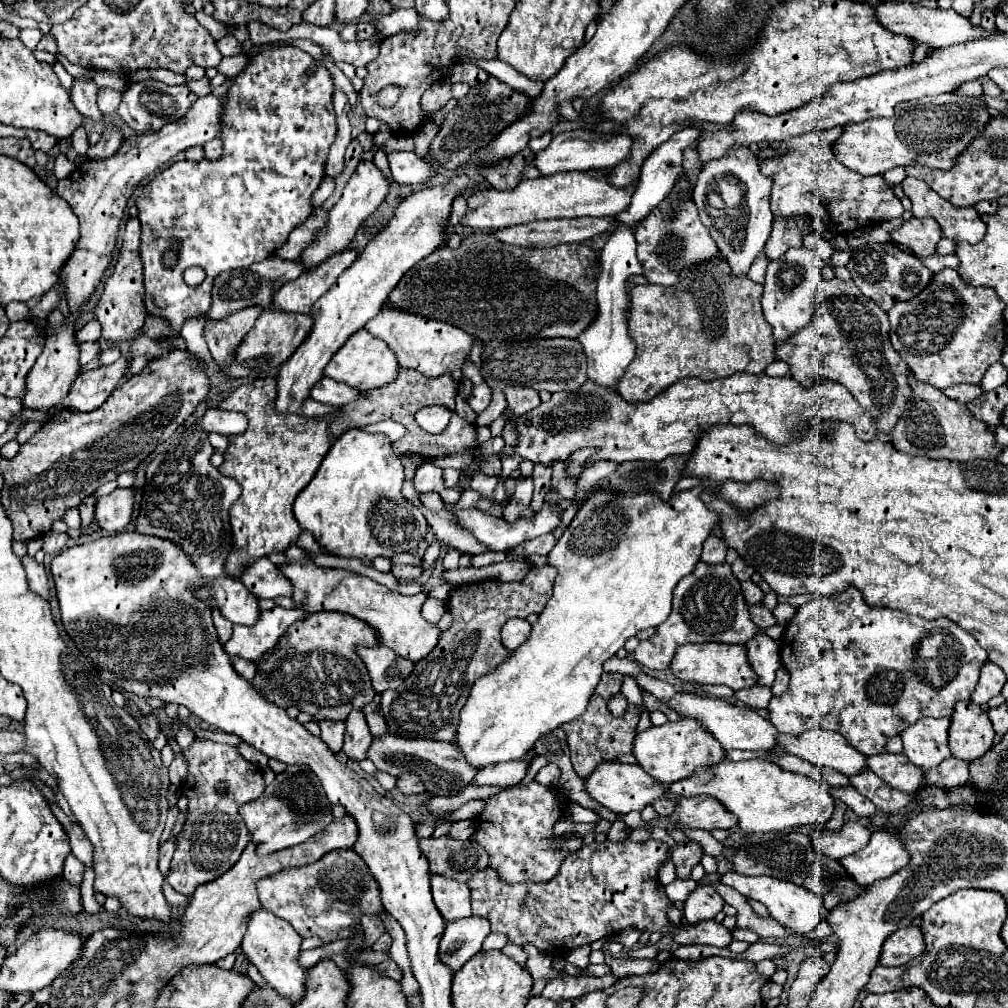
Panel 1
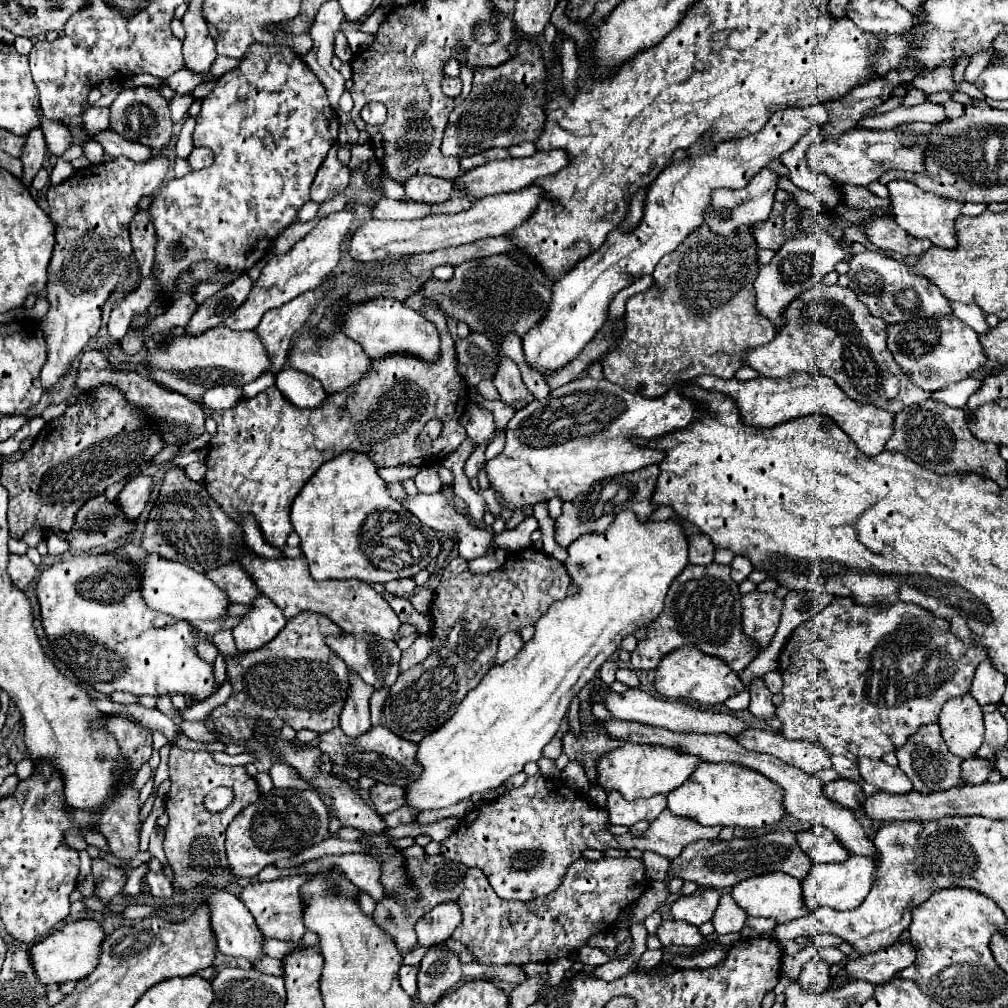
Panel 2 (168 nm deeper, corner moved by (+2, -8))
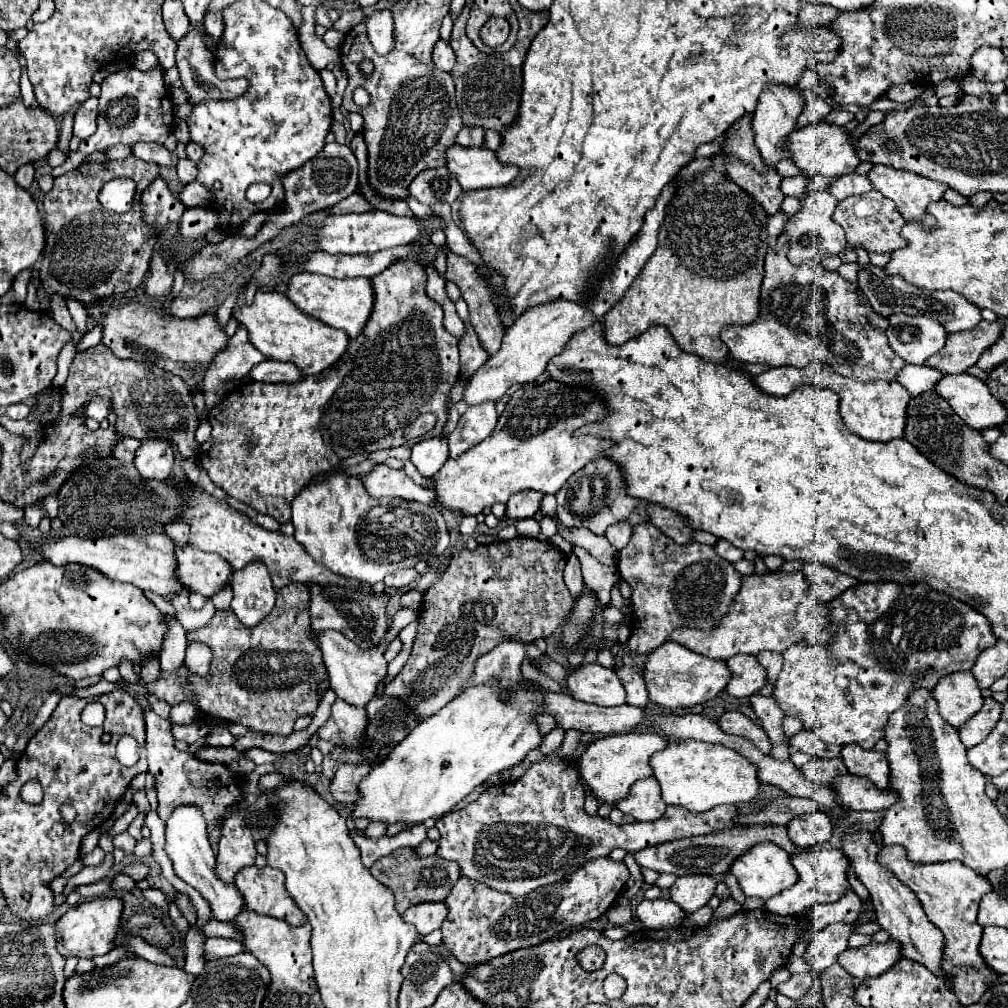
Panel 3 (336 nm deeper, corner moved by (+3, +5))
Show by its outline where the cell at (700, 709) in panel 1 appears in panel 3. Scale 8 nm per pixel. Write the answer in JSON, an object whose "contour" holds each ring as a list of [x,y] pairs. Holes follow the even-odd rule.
{"contour":[[[598,662],[584,664],[568,676],[568,692],[572,698],[598,704],[598,706],[622,706],[626,704],[626,688],[612,668],[604,668]]]}

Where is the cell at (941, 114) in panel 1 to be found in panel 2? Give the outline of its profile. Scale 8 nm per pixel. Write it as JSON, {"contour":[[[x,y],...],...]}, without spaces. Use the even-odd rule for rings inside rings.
{"contour":[[[907,123],[891,129],[891,131],[863,131],[849,129],[839,137],[829,137],[825,141],[813,143],[807,149],[807,159],[811,171],[819,175],[827,175],[833,183],[851,183],[851,185],[869,185],[877,181],[889,169],[903,169],[919,173],[923,171],[923,155],[927,147],[927,133],[933,125],[927,123]]]}

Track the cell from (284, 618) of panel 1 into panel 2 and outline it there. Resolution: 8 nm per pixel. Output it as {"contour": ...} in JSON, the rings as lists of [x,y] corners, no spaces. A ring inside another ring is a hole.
{"contour":[[[257,595],[255,601],[251,601],[251,611],[233,627],[237,651],[245,653],[267,645],[283,627],[285,617],[279,607],[267,595]]]}

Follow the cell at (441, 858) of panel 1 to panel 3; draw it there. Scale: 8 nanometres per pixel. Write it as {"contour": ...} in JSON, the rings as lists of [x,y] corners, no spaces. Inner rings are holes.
{"contour":[[[398,848],[392,854],[380,858],[372,866],[372,876],[388,886],[396,898],[396,912],[404,914],[410,906],[416,906],[420,902],[444,902],[446,896],[450,894],[452,886],[460,878],[460,866],[454,860],[440,858],[438,854],[418,858],[416,848]]]}

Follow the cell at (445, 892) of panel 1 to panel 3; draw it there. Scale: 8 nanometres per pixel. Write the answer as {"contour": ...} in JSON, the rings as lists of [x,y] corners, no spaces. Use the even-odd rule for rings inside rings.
{"contour":[[[428,902],[428,904],[416,904],[412,908],[408,908],[402,918],[404,922],[410,922],[416,926],[420,936],[430,934],[432,930],[440,928],[442,922],[446,920],[448,910],[444,902]]]}

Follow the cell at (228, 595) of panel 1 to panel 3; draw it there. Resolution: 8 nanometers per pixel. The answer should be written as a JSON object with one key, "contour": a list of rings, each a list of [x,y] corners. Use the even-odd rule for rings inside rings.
{"contour":[[[116,534],[116,536],[102,536],[102,538],[78,538],[78,536],[66,536],[66,538],[54,538],[40,546],[44,560],[62,566],[62,564],[86,564],[92,568],[98,568],[108,578],[114,578],[118,582],[128,582],[144,592],[160,594],[164,600],[170,600],[178,596],[180,592],[190,592],[188,586],[184,586],[178,578],[178,560],[174,554],[174,544],[166,534],[146,534],[146,536],[134,536],[134,534]]]}

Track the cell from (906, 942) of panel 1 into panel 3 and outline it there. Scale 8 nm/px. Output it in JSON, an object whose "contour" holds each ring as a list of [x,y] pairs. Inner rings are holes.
{"contour":[[[888,940],[882,944],[870,942],[860,948],[846,948],[838,954],[838,964],[854,978],[864,980],[870,976],[878,976],[892,968],[902,958],[900,944],[896,940]]]}

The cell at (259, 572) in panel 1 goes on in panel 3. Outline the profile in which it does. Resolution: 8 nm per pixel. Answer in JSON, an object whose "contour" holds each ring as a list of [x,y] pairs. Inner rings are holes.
{"contour":[[[176,546],[176,554],[180,570],[178,578],[182,578],[182,582],[186,582],[192,592],[214,596],[224,590],[224,586],[230,586],[234,570],[226,564],[226,560],[218,558],[218,554],[202,552],[194,546]]]}

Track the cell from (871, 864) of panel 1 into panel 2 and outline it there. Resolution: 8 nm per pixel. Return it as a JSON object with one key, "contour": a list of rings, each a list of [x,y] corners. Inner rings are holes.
{"contour":[[[851,855],[843,863],[827,863],[827,865],[813,865],[807,879],[803,881],[805,885],[805,907],[813,913],[819,907],[831,907],[835,911],[849,911],[855,909],[863,903],[871,889],[871,877],[873,877],[875,865],[869,857],[863,855]]]}

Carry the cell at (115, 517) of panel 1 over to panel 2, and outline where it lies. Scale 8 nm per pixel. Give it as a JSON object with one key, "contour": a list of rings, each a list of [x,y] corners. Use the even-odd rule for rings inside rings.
{"contour":[[[135,475],[125,487],[123,491],[117,495],[119,499],[119,509],[129,517],[135,519],[141,515],[143,507],[147,505],[149,497],[153,493],[153,477],[147,475]]]}

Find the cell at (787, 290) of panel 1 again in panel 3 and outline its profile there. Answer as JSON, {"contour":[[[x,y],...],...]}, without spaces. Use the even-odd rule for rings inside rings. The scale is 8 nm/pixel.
{"contour":[[[830,190],[814,192],[810,198],[806,198],[802,208],[794,216],[788,218],[784,232],[778,236],[776,244],[770,250],[778,252],[784,246],[788,246],[788,258],[794,266],[802,266],[806,260],[822,262],[828,256],[838,256],[846,248],[846,236],[842,232],[842,226],[838,226],[832,220],[836,204],[838,204],[838,200],[830,194]]]}

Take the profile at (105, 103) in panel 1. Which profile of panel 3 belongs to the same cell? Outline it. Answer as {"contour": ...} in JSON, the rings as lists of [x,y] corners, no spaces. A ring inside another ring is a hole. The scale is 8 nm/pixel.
{"contour":[[[88,98],[82,106],[78,106],[74,114],[74,136],[80,140],[86,140],[96,130],[96,118],[98,118],[98,98]]]}

